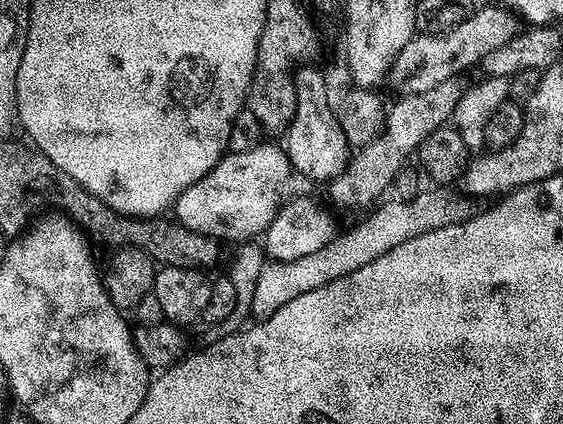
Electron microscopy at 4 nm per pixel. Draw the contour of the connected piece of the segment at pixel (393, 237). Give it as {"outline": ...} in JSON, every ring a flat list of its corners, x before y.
{"outline":[[420,192,410,202,385,202,375,205,359,226,347,234,339,233,318,252,287,262,267,261,256,282,250,318,261,320,272,316,272,312,276,312,276,308,284,308,288,300,296,300,296,296,304,296,304,292,313,292,324,284,332,284,332,280,340,280,340,276,348,276,348,272,356,272,356,268,364,268,364,264,372,264,376,256,392,252,392,248,396,248,396,244,404,244,404,240,412,240,424,232,456,224,464,214,456,203,449,202,446,198,433,198,426,192]]}

